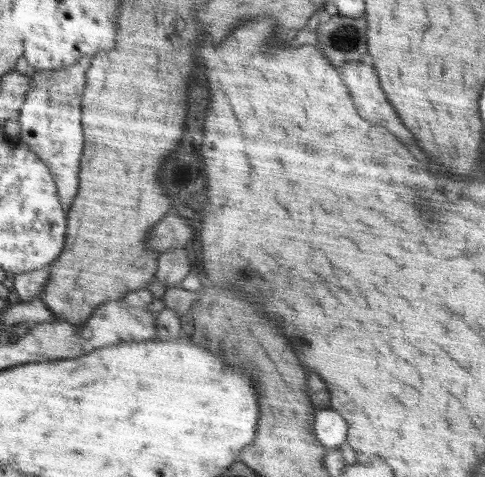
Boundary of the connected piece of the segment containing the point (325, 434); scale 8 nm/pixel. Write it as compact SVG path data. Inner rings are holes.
M326 408L315 411L312 425L314 437L324 445L326 452L340 448L348 436L348 423L334 409Z

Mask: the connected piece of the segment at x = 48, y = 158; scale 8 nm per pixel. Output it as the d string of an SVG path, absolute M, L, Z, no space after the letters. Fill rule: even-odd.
M86 56L76 64L56 70L32 71L27 101L22 105L22 111L17 118L20 124L19 138L48 166L60 194L64 212L68 212L70 202L79 187L79 170L84 148L81 101L86 87L86 71L90 65L91 58Z

